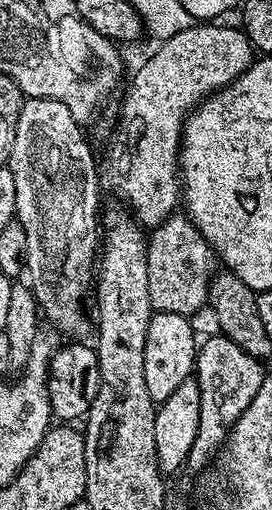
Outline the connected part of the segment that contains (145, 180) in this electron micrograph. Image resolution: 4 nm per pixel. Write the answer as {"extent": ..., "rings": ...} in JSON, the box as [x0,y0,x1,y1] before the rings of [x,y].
{"extent":[103,24,255,227],"rings":[[[195,24],[179,36],[171,36],[137,71],[124,87],[125,99],[121,102],[121,115],[117,118],[117,131],[109,146],[109,167],[104,167],[103,178],[109,186],[127,203],[128,209],[142,227],[158,226],[164,218],[178,209],[183,198],[183,187],[179,177],[179,151],[181,131],[186,118],[200,102],[224,86],[230,86],[249,65],[255,61],[255,51],[245,31],[221,24]]]}

